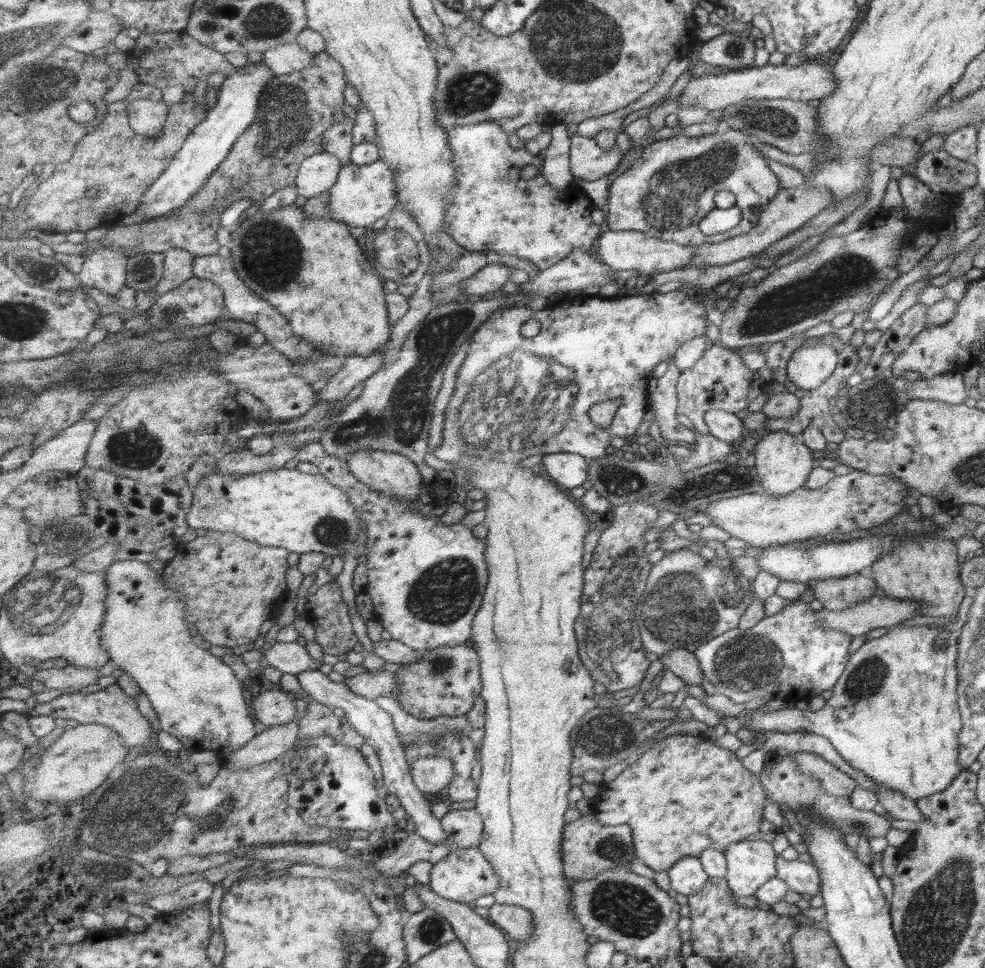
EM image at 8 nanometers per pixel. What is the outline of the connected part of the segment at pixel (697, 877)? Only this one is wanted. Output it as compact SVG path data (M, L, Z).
M695 856L681 858L677 864L673 864L673 868L669 868L668 876L671 887L687 898L702 890L709 878Z

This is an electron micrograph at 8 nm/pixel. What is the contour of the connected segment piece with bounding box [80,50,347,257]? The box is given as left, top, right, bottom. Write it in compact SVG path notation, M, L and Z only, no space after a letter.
M326 50L315 55L313 63L309 67L292 72L288 75L275 77L273 84L269 85L261 99L259 99L259 114L255 121L243 135L236 140L227 160L219 166L219 169L209 178L204 187L197 192L194 198L182 208L175 210L167 218L162 217L155 221L131 224L130 226L118 226L109 229L107 234L97 242L85 242L87 250L81 252L85 257L89 251L95 251L99 247L121 247L129 256L139 253L164 253L173 247L181 247L197 255L219 254L221 244L217 242L217 230L221 228L221 218L225 210L239 200L251 198L253 201L260 201L262 204L268 200L273 193L277 193L289 186L296 185L301 164L306 158L326 152L324 135L334 125L335 112L343 110L345 106L346 78L341 62Z

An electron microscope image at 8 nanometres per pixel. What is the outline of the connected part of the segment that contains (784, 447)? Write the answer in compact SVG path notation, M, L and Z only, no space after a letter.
M769 431L753 448L753 468L759 480L761 490L767 496L785 496L797 488L803 487L809 471L816 465L808 449L797 436L783 431Z

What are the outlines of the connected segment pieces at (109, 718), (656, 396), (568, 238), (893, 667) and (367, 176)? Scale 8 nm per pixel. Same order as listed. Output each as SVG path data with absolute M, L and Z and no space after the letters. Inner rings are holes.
M114 683L107 689L92 694L63 694L48 703L37 704L30 716L53 716L55 718L73 719L80 724L105 724L111 726L123 738L126 746L131 748L149 749L149 753L161 748L159 734L153 730L153 724L139 712L137 699L131 697L120 685Z
M673 360L668 362L667 371L658 379L656 389L648 400L655 412L663 440L683 440L689 444L696 444L696 434L693 433L693 430L677 422L677 386L681 374L679 366Z
M495 121L451 127L448 134L456 155L454 166L458 171L458 188L454 206L446 215L445 229L457 244L466 251L491 250L499 255L523 257L539 271L564 261L577 248L596 255L597 242L605 226L597 226L593 222L591 212L595 206L585 199L579 183L557 191L541 174L542 164L538 157L529 154L525 148L513 150L509 146L510 134Z
M935 625L915 626L912 628L891 626L887 628L886 634L878 638L873 638L873 640L865 641L864 644L861 644L860 648L857 648L857 650L849 656L849 661L846 663L843 672L831 688L831 697L827 698L819 710L815 712L807 709L799 710L791 705L787 708L773 710L771 712L755 711L755 713L750 713L739 722L744 729L747 729L753 734L757 732L757 730L785 733L803 731L824 736L847 765L857 771L861 771L872 781L875 780L875 782L879 782L881 786L885 786L885 788L889 788L889 790L893 790L893 792L899 792L903 798L916 801L919 800L919 798L937 794L937 792L943 792L943 790L949 786L949 782L951 782L957 774L962 772L962 766L960 766L958 762L959 741L957 741L957 734L959 734L959 730L961 730L961 719L955 700L955 684L957 684L957 680L955 680L956 667L953 660L956 660L956 638L952 637L948 631L942 630Z
M379 160L367 165L345 165L339 174L336 185L331 188L329 215L336 222L355 228L369 228L379 218L386 218L397 208L396 179L394 171Z

